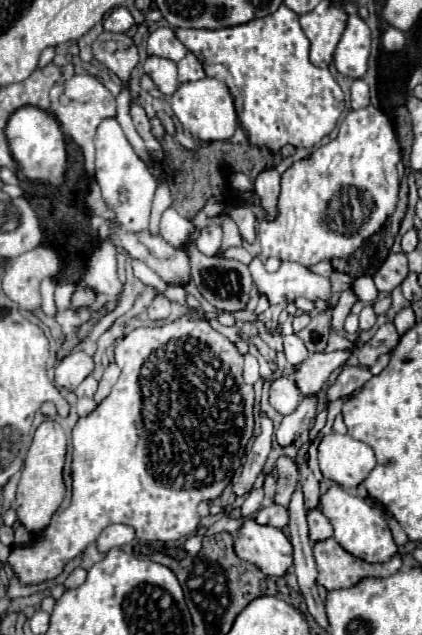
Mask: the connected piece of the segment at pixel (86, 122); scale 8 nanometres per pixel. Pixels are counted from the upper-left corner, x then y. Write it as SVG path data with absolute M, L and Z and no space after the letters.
M75 74L67 82L59 82L51 88L51 112L59 120L63 132L73 138L73 142L83 150L85 156L85 172L95 174L95 146L93 134L101 120L117 116L117 102L115 96L91 74Z

